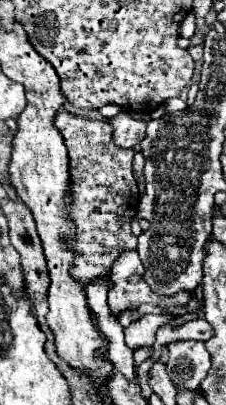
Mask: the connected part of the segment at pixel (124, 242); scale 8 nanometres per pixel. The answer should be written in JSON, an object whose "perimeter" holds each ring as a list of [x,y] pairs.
{"perimeter":[[[60,111],[54,119],[56,129],[62,133],[64,143],[68,147],[70,157],[70,175],[74,179],[74,197],[78,199],[78,205],[74,205],[74,223],[76,223],[76,261],[74,261],[74,277],[82,279],[84,285],[90,283],[90,279],[98,279],[102,275],[110,273],[110,267],[114,259],[124,249],[136,249],[136,235],[130,231],[130,221],[136,215],[138,205],[138,185],[132,175],[132,149],[122,149],[112,143],[112,127],[104,121],[86,119],[80,115],[72,115],[68,111]]]}

